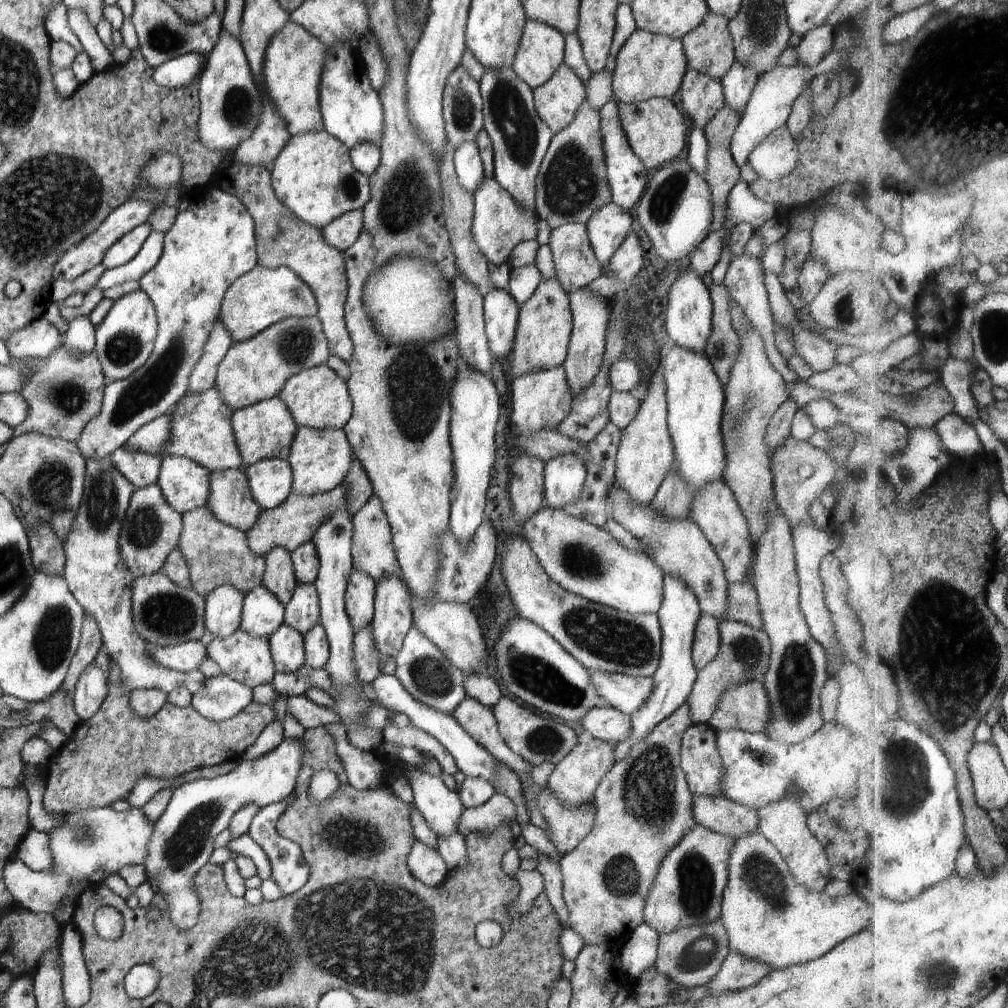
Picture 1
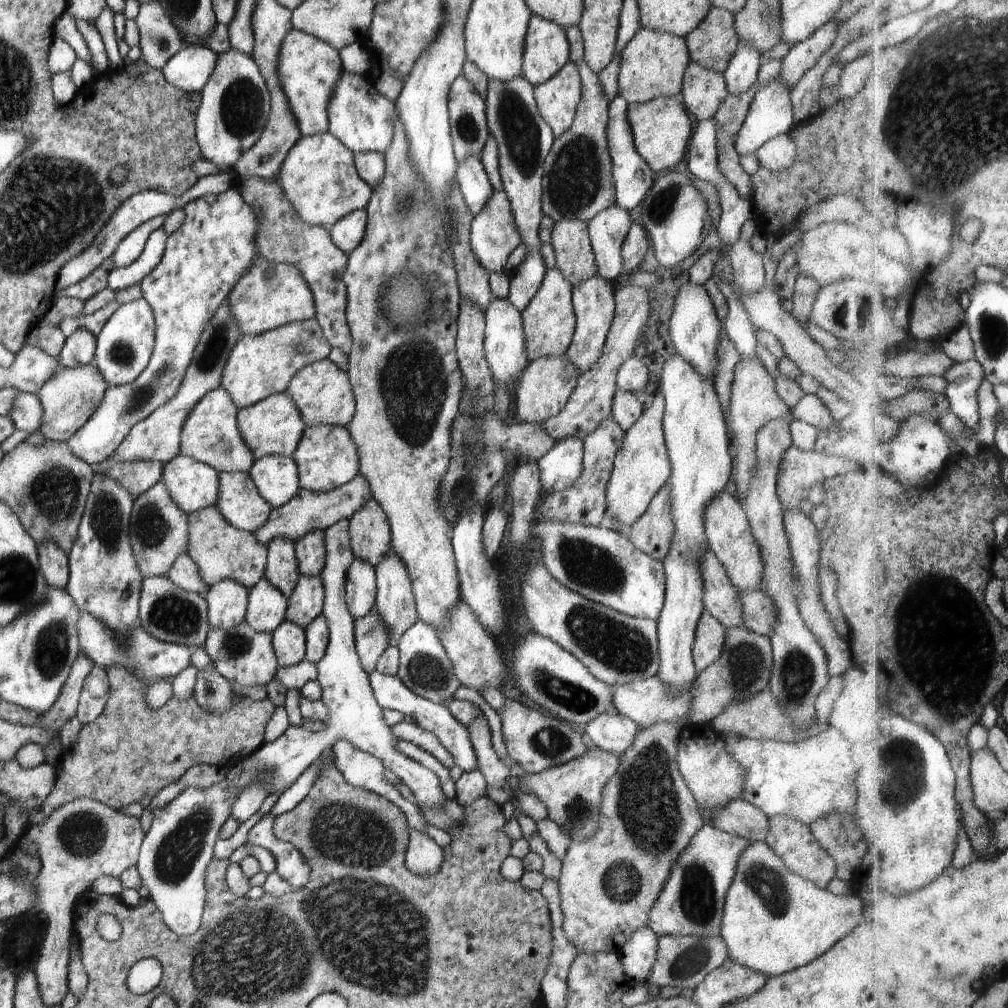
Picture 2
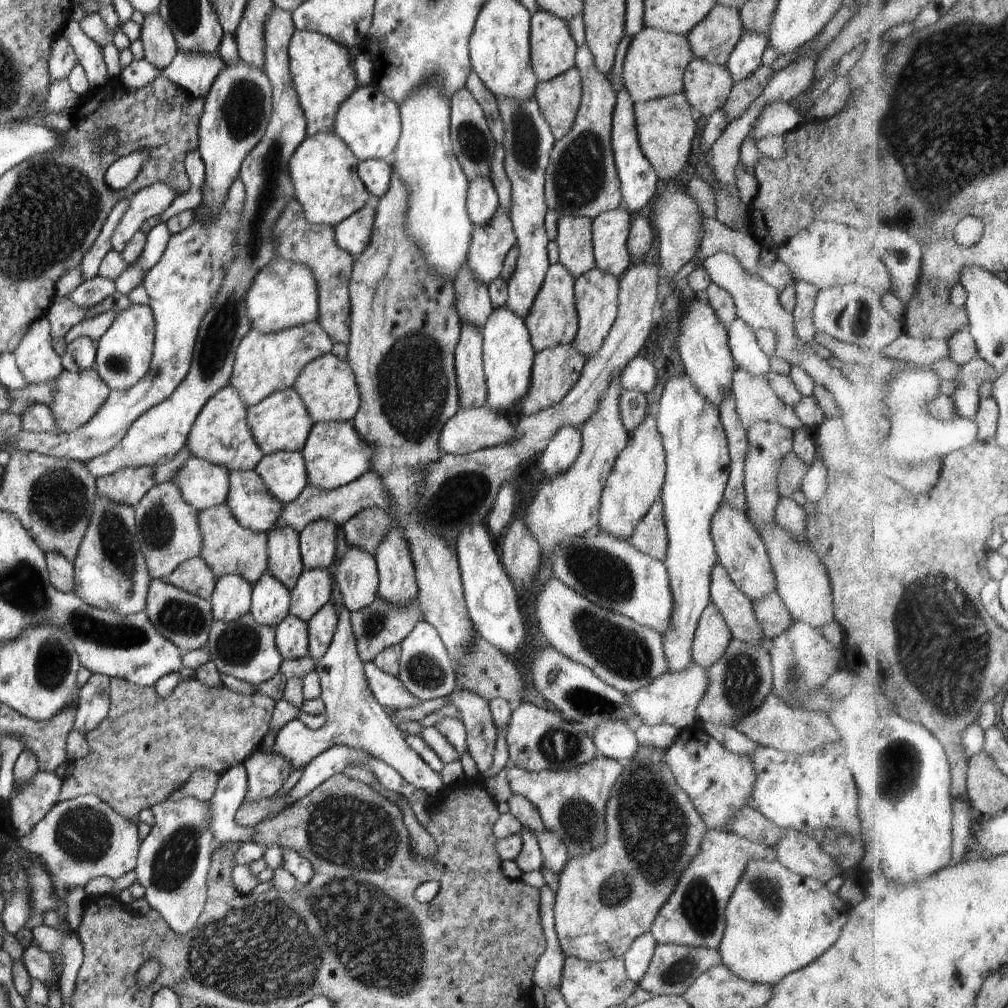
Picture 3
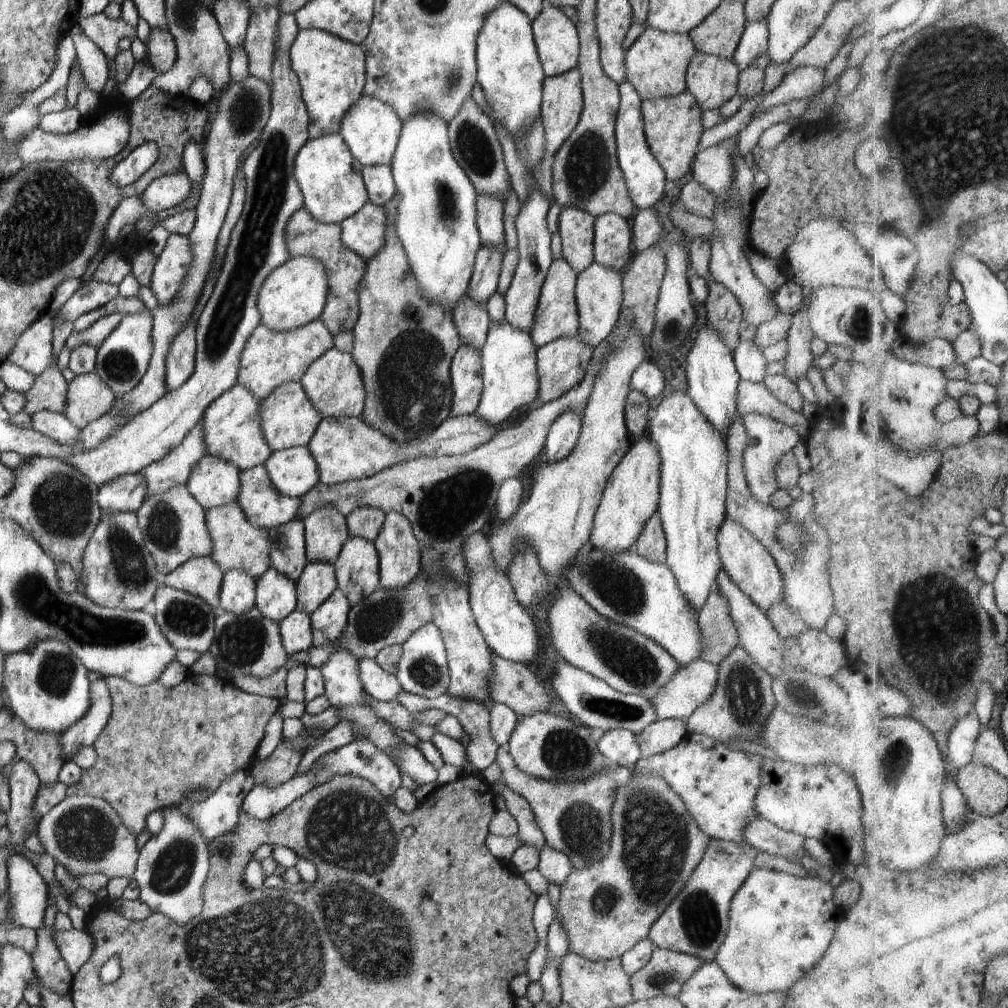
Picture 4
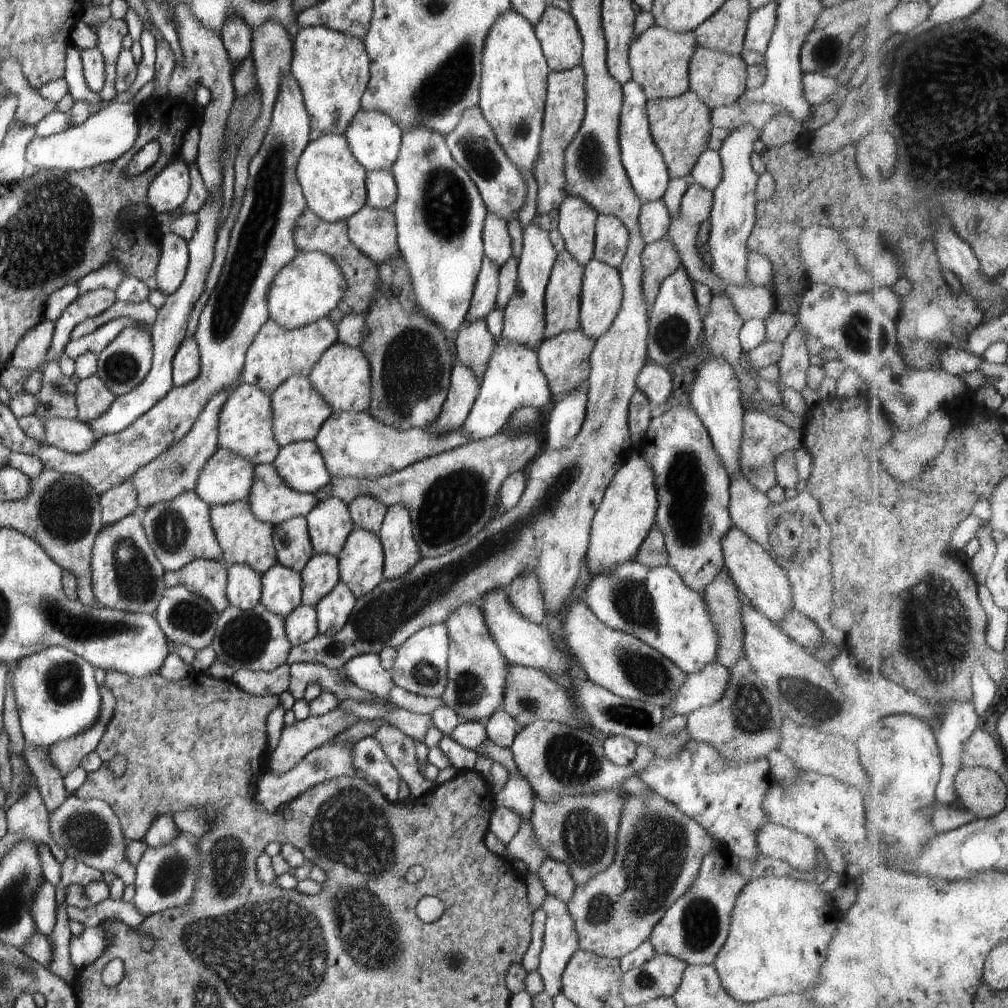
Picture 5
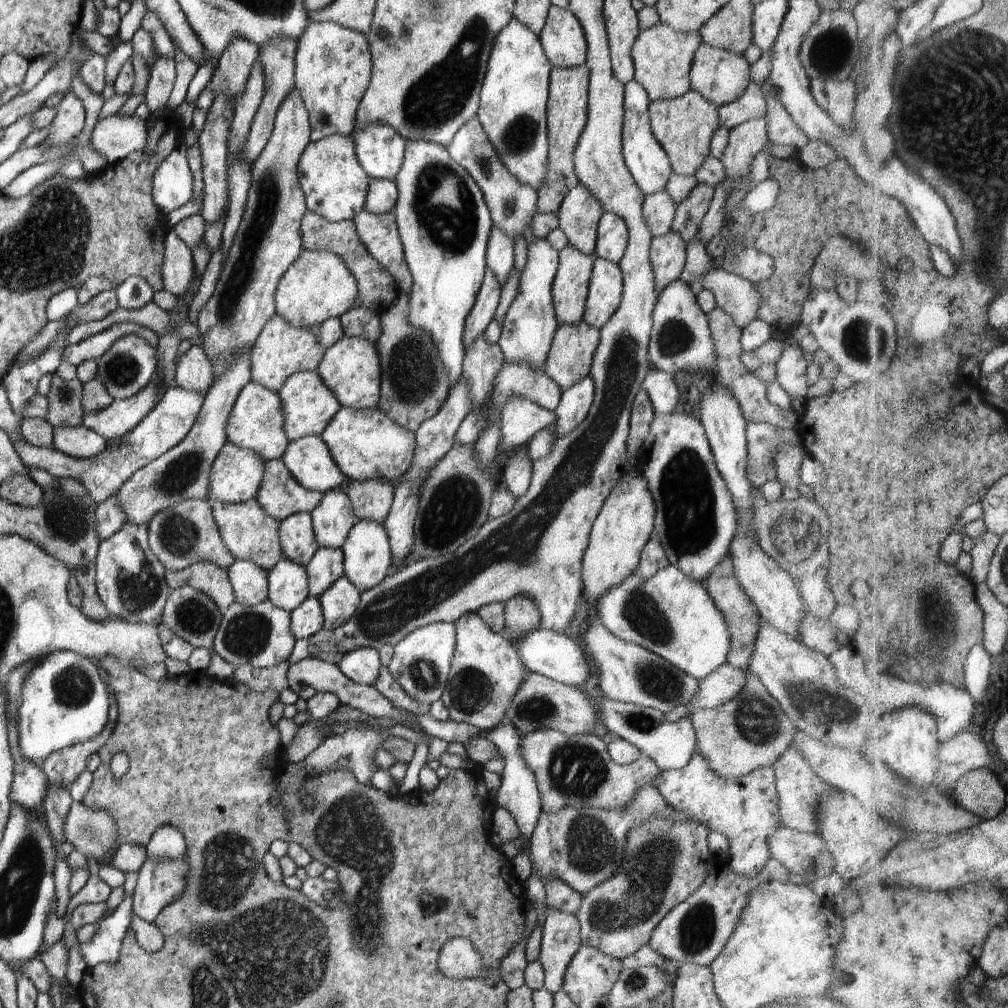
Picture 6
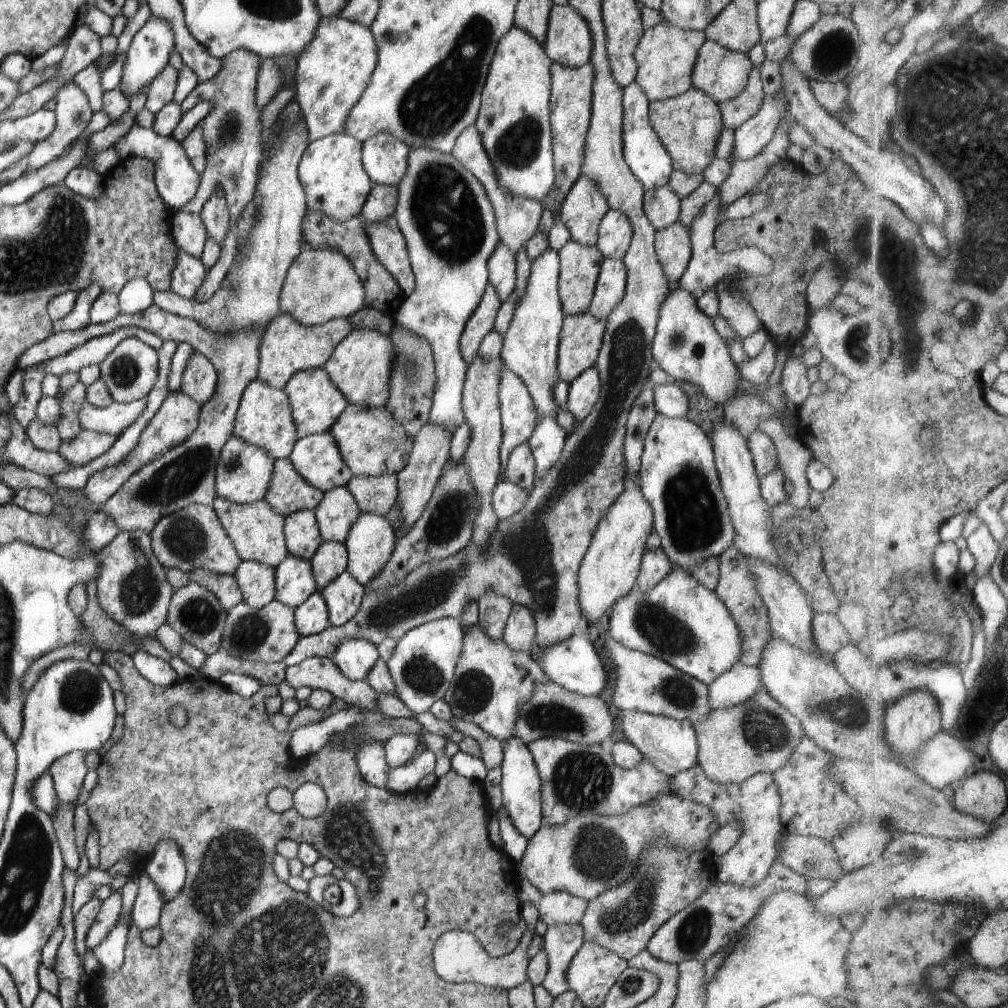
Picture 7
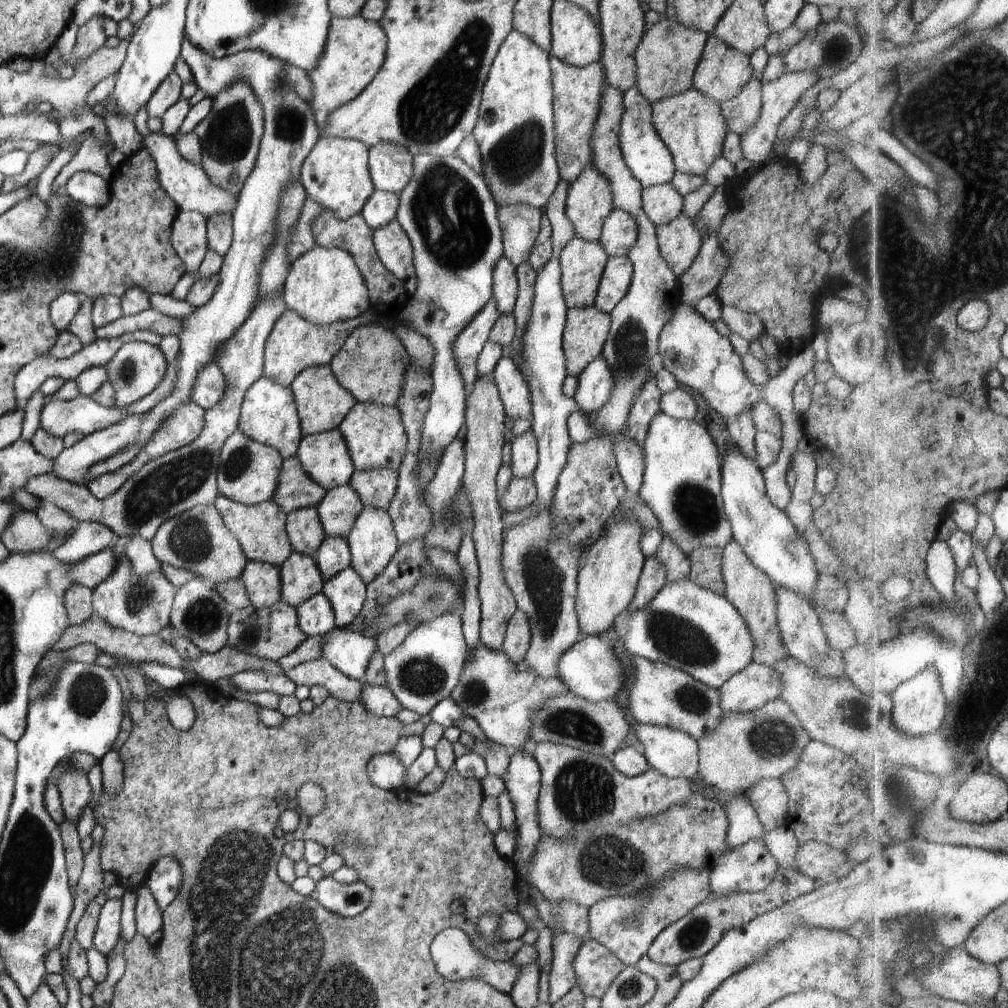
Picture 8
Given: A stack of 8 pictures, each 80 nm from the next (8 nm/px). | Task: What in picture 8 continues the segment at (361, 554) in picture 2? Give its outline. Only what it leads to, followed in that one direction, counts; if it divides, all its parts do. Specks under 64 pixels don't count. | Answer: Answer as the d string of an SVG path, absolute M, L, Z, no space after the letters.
M392 469L359 471L347 482L359 496L364 509L389 509L394 498L399 474Z

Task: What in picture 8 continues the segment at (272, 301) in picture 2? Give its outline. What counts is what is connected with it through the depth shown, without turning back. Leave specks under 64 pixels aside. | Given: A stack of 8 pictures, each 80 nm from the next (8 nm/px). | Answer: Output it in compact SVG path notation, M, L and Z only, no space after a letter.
M314 245L310 250L301 254L289 266L282 294L286 309L297 312L301 317L315 325L329 325L347 321L371 309L369 292L355 260L344 249L336 247L326 248Z

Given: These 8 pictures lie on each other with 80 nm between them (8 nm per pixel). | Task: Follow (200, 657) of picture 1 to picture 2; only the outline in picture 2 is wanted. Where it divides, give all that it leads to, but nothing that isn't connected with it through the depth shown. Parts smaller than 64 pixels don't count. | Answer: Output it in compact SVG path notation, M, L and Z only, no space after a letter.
M79 610L78 622L76 622L76 630L78 630L78 646L80 652L84 652L84 656L88 656L90 664L98 666L98 668L124 668L130 676L138 676L140 680L148 680L148 682L156 682L160 679L168 677L173 678L190 667L191 648L186 646L174 645L158 640L154 636L150 636L144 626L140 624L140 620L130 626L126 631L119 631L114 628L108 628L104 624L104 620L98 620L98 616L93 616L90 612Z

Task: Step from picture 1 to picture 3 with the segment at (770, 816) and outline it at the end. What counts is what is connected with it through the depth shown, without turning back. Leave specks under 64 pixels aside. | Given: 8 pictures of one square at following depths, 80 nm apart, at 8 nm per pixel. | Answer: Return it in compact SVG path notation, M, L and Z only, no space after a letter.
M784 830L784 838L776 844L778 861L791 872L826 885L840 874L838 864L821 850L811 836L796 830Z

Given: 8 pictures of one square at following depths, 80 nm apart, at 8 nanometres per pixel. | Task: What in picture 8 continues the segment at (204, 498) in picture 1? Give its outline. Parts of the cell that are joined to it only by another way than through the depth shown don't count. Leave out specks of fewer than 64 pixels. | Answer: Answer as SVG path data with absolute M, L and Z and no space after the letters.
M240 429L233 432L221 448L217 468L217 489L220 495L245 505L255 505L271 500L279 479L283 458L272 447L247 437Z

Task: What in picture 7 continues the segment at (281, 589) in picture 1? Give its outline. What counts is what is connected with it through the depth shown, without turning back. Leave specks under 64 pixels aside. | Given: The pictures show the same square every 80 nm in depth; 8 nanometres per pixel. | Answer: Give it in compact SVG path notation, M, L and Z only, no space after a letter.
M308 509L285 517L283 535L289 554L307 561L312 560L323 541L314 511Z

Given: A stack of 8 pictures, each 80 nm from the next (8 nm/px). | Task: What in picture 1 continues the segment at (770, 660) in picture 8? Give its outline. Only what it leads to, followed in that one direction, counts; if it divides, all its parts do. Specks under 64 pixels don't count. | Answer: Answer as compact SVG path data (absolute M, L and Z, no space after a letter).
M702 612L694 630L692 661L696 670L703 670L720 652L720 621Z

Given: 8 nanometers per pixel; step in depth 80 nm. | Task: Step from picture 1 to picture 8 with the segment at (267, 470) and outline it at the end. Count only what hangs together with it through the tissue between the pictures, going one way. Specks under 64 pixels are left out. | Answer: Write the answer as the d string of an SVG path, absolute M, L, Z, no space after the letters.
M338 428L305 436L295 456L309 478L326 490L346 485L355 471Z

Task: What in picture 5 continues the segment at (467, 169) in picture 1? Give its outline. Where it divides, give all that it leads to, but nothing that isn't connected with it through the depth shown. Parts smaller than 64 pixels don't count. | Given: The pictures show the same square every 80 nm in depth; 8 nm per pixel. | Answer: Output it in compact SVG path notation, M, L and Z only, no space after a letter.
M486 211L482 240L485 256L494 262L498 268L512 257L507 220L500 218L493 212Z

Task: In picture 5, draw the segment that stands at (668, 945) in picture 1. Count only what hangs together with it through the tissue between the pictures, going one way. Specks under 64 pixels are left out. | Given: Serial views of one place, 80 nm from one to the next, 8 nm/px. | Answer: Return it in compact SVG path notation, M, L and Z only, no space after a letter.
M656 953L652 960L623 973L621 997L626 1007L658 997L672 997L688 966L678 957Z

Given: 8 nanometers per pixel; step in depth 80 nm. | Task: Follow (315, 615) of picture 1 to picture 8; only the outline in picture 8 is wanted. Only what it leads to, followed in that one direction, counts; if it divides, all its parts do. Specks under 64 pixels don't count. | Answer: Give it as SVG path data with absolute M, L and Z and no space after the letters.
M326 536L314 557L324 582L350 567L351 552L344 537Z

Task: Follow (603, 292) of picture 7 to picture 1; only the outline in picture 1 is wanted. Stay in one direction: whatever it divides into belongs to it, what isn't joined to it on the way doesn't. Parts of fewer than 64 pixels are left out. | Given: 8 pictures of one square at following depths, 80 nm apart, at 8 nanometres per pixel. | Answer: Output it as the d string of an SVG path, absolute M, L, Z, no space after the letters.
M584 288L568 293L568 299L573 315L573 330L567 349L567 356L563 363L568 388L572 392L572 397L578 396L584 388L588 388L596 374L600 372L600 364L604 360L605 340L611 320L611 311L604 296L599 296Z

